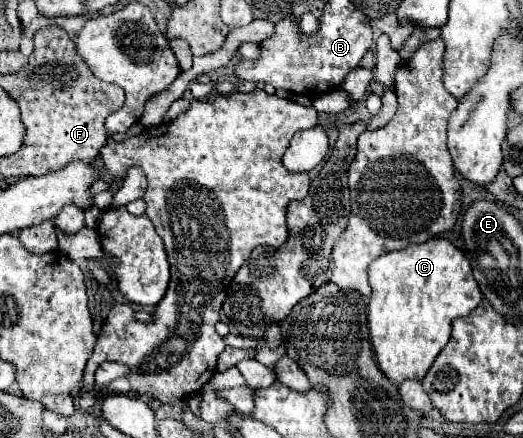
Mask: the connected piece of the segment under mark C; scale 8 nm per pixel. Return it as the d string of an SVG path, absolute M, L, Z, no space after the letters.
M433 237L421 245L409 245L405 249L389 251L377 257L369 265L369 285L373 289L369 299L369 309L367 309L371 345L373 345L379 369L395 385L399 385L403 379L421 381L427 369L437 359L439 351L447 345L451 335L451 321L455 317L469 315L483 299L479 285L473 279L469 259L445 237Z

